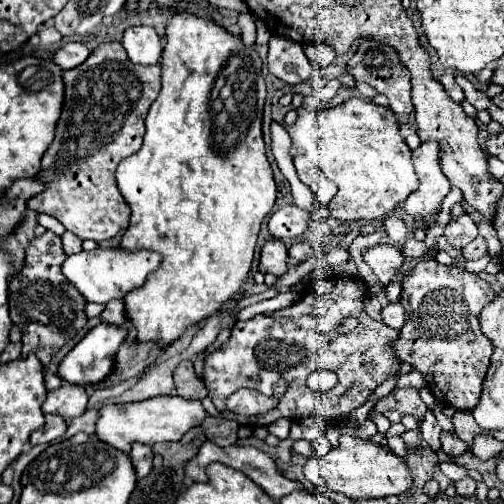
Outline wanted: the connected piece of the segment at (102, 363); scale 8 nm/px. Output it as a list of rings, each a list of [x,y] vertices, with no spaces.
[[[98,324],[94,330],[90,330],[70,352],[68,356],[60,362],[58,366],[58,376],[70,384],[76,386],[92,386],[92,384],[100,384],[104,382],[110,374],[112,374],[112,366],[114,366],[114,358],[116,358],[116,350],[118,346],[124,342],[126,338],[126,330],[114,324]]]

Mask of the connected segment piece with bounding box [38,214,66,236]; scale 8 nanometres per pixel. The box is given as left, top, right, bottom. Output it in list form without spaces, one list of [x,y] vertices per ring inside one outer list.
[[[42,214],[40,218],[38,218],[38,222],[46,228],[46,230],[52,230],[52,232],[56,232],[58,236],[62,236],[64,232],[66,232],[66,228],[56,220],[56,218],[52,218],[52,216],[46,216],[46,214]]]

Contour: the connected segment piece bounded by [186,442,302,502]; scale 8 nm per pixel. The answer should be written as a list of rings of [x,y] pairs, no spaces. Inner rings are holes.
[[[204,442],[204,444],[200,446],[200,452],[198,452],[196,460],[192,460],[192,464],[188,464],[188,472],[186,472],[186,474],[188,474],[190,478],[194,478],[196,482],[208,482],[206,466],[208,466],[210,462],[222,462],[222,464],[226,464],[226,466],[232,466],[232,468],[244,472],[252,482],[256,482],[256,484],[258,484],[266,494],[270,494],[276,502],[278,502],[282,496],[286,496],[286,494],[290,494],[290,492],[294,492],[294,490],[302,490],[300,482],[288,480],[288,478],[276,468],[276,462],[274,462],[266,452],[262,452],[262,450],[254,448],[254,446],[228,446],[228,448],[220,448],[220,446],[216,446],[214,442]]]

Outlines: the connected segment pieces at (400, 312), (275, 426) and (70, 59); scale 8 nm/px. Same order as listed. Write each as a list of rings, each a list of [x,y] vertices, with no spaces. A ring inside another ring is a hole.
[[[388,304],[386,308],[382,308],[382,320],[386,326],[394,330],[402,330],[402,326],[406,324],[406,312],[400,304]]]
[[[280,418],[268,426],[268,431],[279,439],[284,440],[289,434],[291,424],[292,421],[290,419]]]
[[[68,42],[64,44],[56,54],[54,54],[54,62],[62,68],[62,70],[72,70],[76,66],[80,66],[90,54],[88,54],[88,46],[80,44],[80,42]]]

